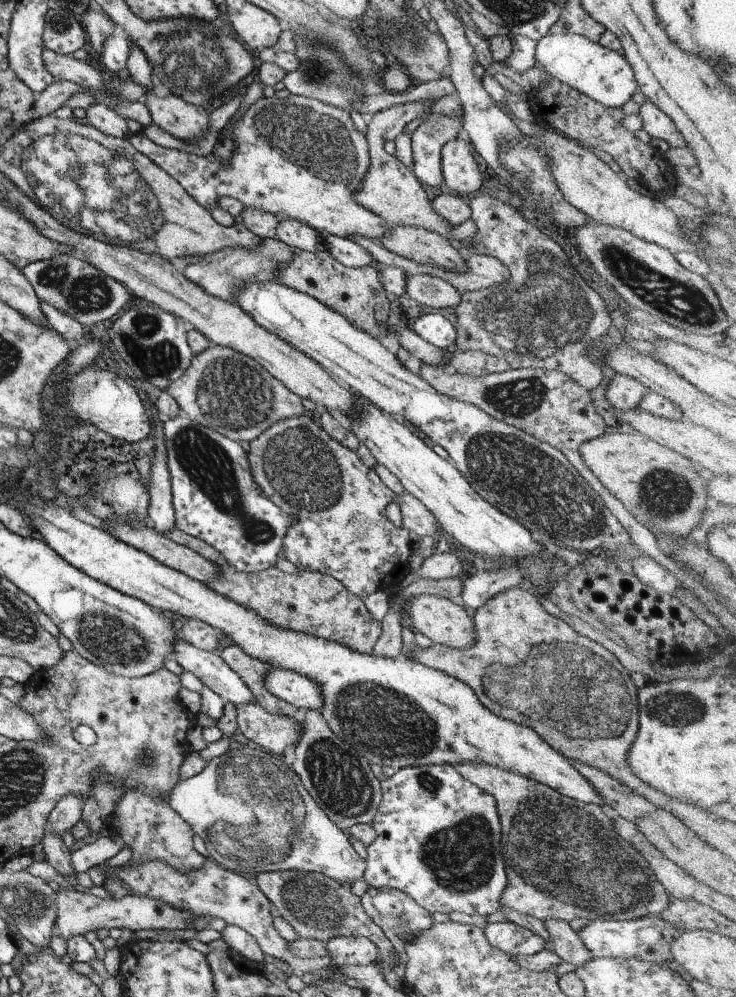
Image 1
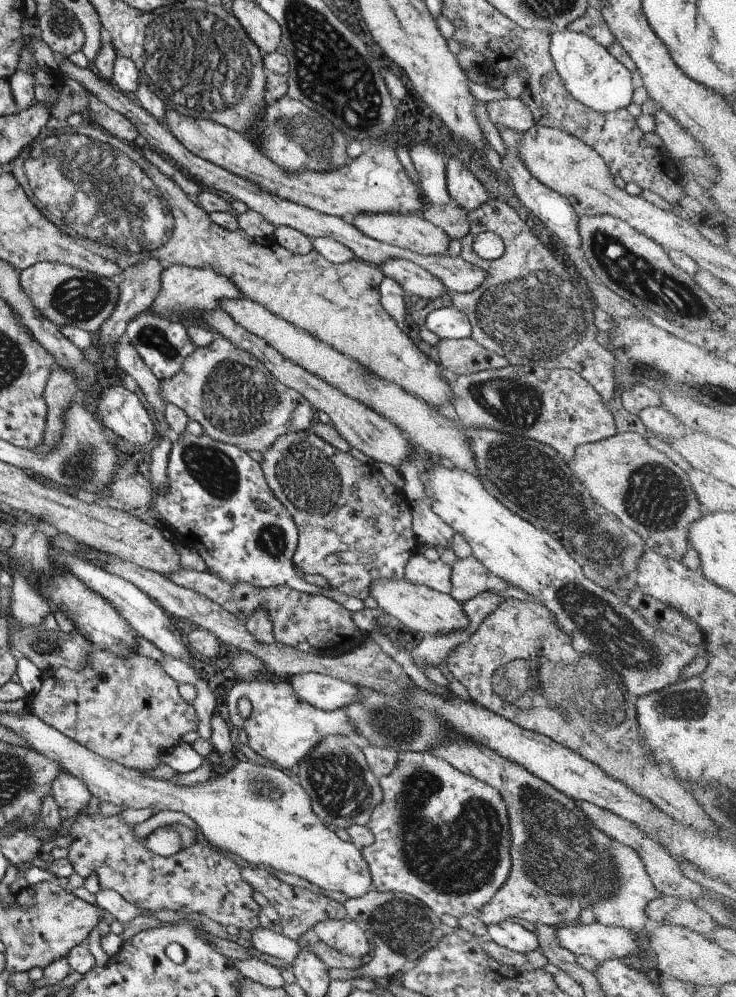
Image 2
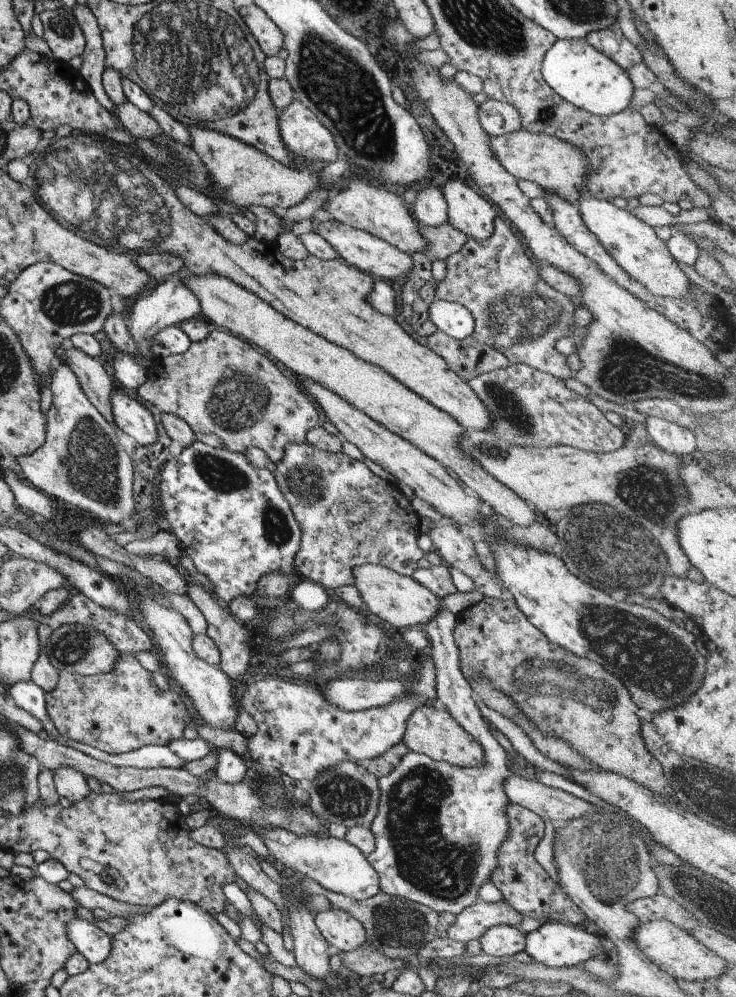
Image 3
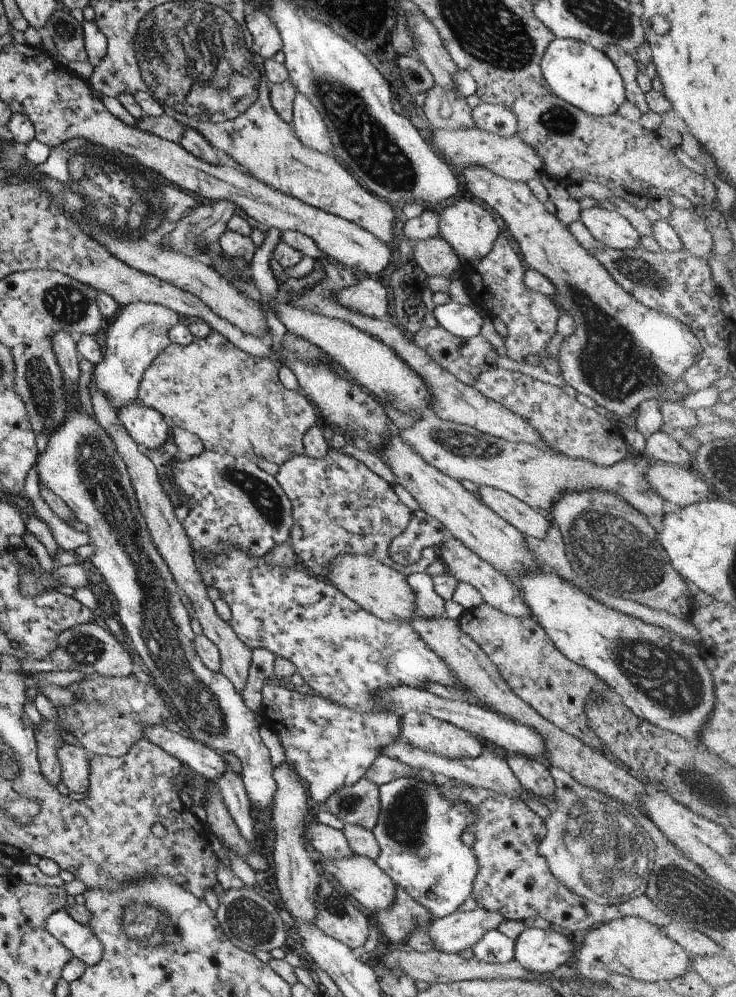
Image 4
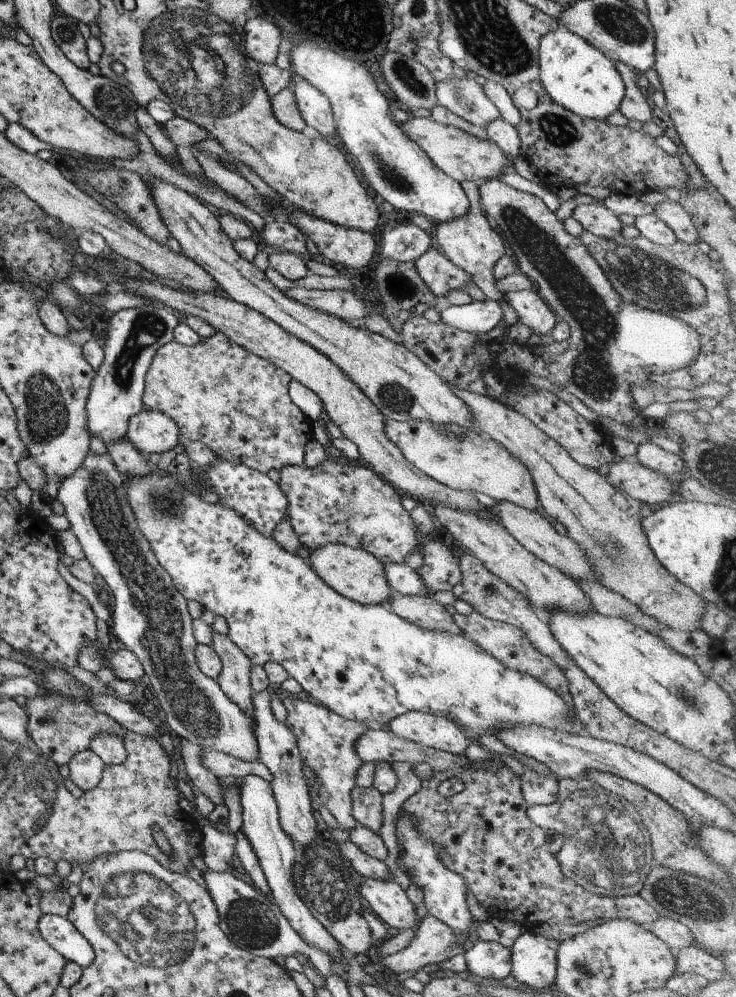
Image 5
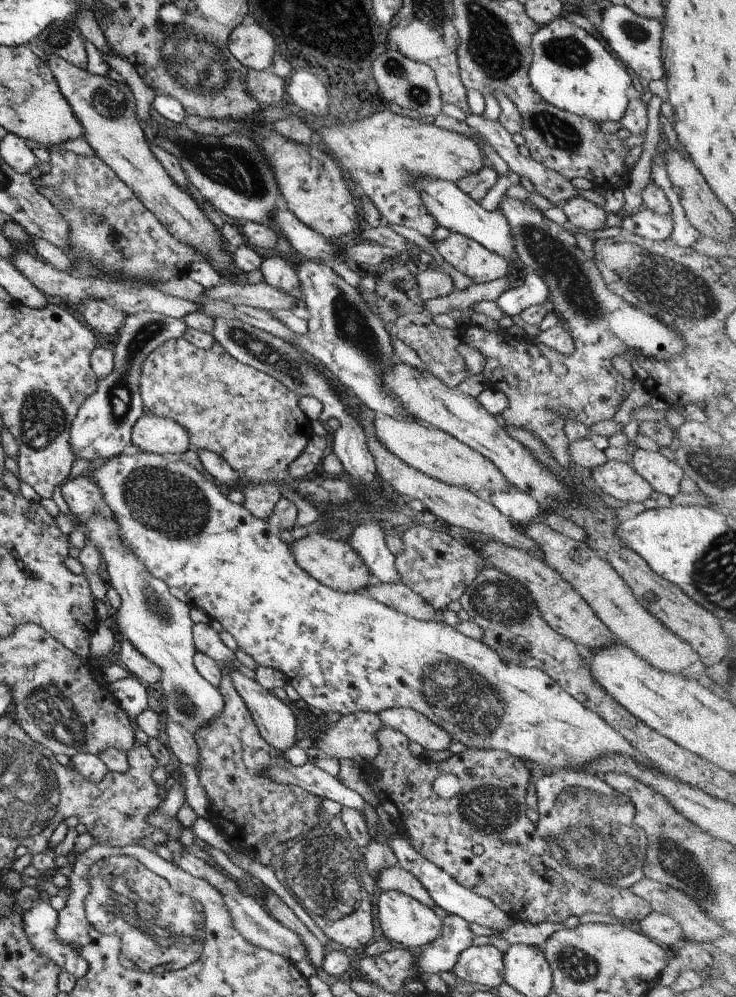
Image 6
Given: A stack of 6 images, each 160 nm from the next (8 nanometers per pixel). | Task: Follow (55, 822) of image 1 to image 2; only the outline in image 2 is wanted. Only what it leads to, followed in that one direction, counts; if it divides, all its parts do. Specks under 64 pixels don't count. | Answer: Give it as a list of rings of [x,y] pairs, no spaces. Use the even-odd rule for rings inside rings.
[[[63,769],[61,776],[55,776],[49,784],[49,792],[59,809],[66,808],[71,812],[86,808],[91,796],[85,784]]]

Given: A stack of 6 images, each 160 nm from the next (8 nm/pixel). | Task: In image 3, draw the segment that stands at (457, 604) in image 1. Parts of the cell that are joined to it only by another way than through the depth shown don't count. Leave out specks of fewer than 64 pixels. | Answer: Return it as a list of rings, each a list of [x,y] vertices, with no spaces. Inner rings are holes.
[[[361,564],[360,566],[353,566],[351,574],[353,574],[353,586],[358,591],[362,602],[367,608],[367,612],[371,612],[381,622],[387,622],[387,624],[394,626],[397,632],[405,630],[408,627],[420,627],[423,624],[427,624],[439,612],[439,608],[442,608],[441,599],[432,594],[425,586],[421,586],[413,578],[397,574],[397,572],[393,572],[389,568],[375,564]]]

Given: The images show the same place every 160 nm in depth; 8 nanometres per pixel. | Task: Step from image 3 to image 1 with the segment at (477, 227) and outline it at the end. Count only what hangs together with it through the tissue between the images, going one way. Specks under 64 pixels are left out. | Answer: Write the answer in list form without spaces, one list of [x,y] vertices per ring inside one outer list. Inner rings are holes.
[[[459,135],[441,148],[441,173],[444,189],[465,196],[477,192],[483,182],[481,172],[471,158],[472,147],[464,135]]]

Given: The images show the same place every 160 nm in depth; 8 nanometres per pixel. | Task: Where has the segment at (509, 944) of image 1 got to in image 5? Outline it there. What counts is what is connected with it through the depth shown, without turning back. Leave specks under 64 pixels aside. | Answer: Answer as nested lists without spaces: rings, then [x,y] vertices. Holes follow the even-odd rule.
[[[476,941],[463,952],[467,971],[483,981],[504,979],[510,974],[509,949],[497,942]]]

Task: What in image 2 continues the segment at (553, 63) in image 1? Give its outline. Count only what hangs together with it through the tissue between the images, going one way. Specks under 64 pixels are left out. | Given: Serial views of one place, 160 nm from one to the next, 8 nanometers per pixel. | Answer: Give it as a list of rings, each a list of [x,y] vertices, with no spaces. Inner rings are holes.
[[[567,29],[552,32],[548,53],[566,91],[583,106],[608,113],[624,109],[631,102],[632,74],[605,47],[586,34]]]

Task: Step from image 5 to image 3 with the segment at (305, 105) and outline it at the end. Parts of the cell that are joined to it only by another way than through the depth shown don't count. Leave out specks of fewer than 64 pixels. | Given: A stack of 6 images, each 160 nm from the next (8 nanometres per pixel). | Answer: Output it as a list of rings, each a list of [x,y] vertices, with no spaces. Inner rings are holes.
[[[293,99],[277,114],[283,146],[302,163],[334,162],[340,157],[331,134],[307,108]]]

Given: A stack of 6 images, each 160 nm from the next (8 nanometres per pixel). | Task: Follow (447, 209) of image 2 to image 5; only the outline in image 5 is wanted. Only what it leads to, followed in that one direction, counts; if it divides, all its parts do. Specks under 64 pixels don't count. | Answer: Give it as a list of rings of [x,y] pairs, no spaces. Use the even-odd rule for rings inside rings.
[[[432,247],[414,261],[414,268],[435,297],[443,297],[447,292],[472,283],[471,278],[461,268],[451,264],[441,252]]]

